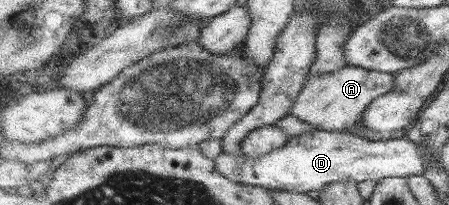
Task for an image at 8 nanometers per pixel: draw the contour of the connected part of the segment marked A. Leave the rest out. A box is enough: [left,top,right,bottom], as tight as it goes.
[291,66,395,141]

